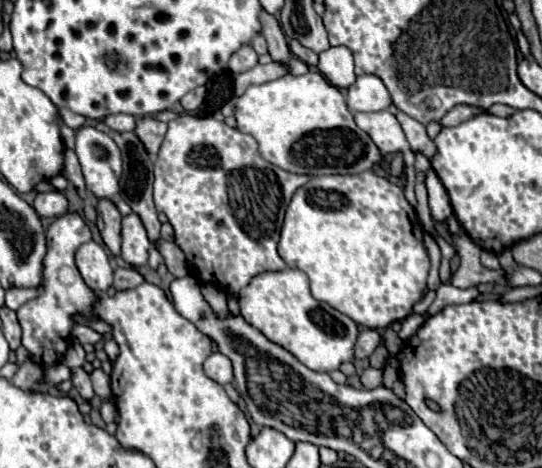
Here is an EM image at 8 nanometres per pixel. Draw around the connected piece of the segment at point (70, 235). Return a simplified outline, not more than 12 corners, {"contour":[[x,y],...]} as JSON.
{"contour":[[79,214],[47,228],[39,296],[17,310],[21,344],[43,370],[63,360],[75,316],[97,294],[75,266],[91,240]]}

